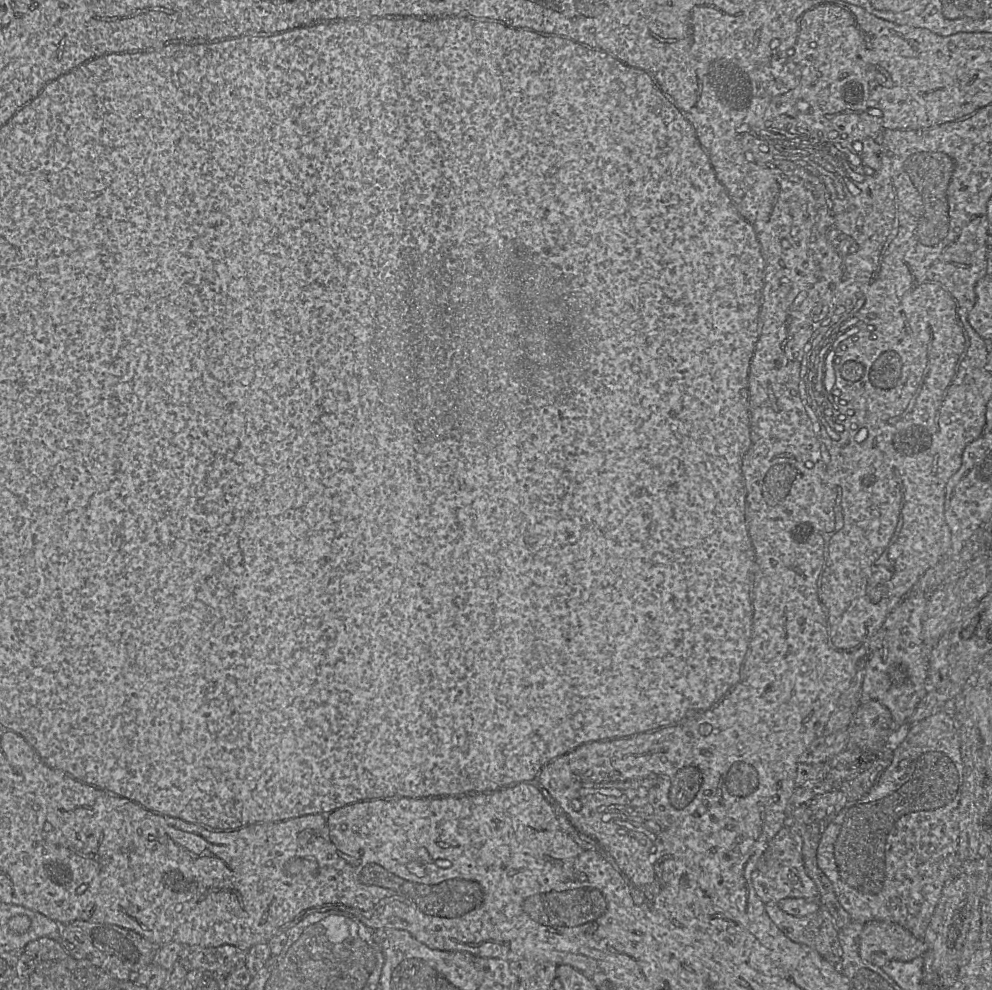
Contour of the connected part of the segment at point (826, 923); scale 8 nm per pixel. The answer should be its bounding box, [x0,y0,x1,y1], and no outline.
[765,904,842,968]

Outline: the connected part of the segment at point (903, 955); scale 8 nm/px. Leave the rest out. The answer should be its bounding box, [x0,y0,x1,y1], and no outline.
[859,921,927,968]

